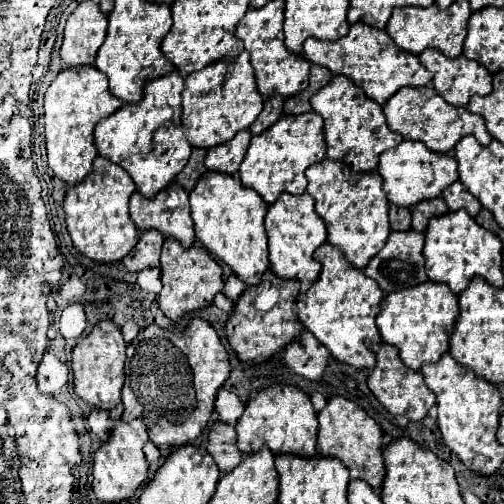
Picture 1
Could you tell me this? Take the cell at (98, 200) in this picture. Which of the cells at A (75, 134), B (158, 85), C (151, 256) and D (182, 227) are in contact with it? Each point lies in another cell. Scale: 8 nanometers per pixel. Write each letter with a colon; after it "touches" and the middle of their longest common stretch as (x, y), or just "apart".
A: touches (86, 174)
B: touches (122, 167)
C: touches (134, 245)
D: touches (129, 213)

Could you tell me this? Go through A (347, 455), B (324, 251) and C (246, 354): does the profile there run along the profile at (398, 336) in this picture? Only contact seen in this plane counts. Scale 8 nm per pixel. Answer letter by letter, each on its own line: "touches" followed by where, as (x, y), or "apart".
A: apart
B: touches (375, 318)
C: apart

